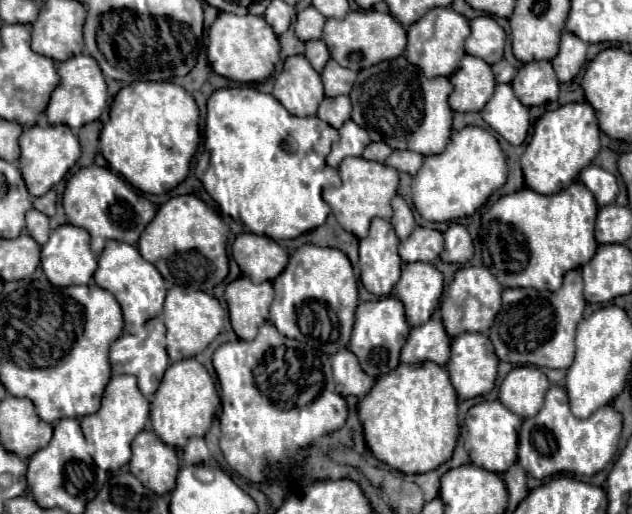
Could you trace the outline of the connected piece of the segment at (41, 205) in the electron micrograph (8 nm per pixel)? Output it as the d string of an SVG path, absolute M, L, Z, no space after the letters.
M51 189L47 195L33 199L33 207L35 207L37 211L41 211L43 215L47 215L47 217L55 215L55 203L57 203L57 195L55 195L53 189Z

